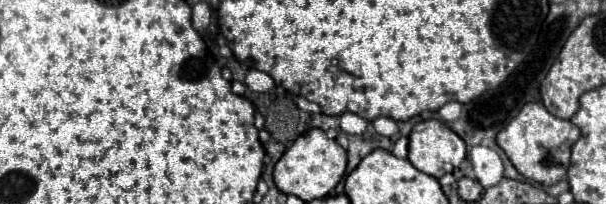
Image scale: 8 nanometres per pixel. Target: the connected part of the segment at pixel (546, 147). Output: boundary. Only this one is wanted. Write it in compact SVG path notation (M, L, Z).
M529 102L521 108L521 112L497 134L497 144L509 156L513 166L525 178L531 178L543 186L553 186L561 178L565 178L571 158L571 146L581 136L579 128L569 120L561 120L547 112L541 102Z

